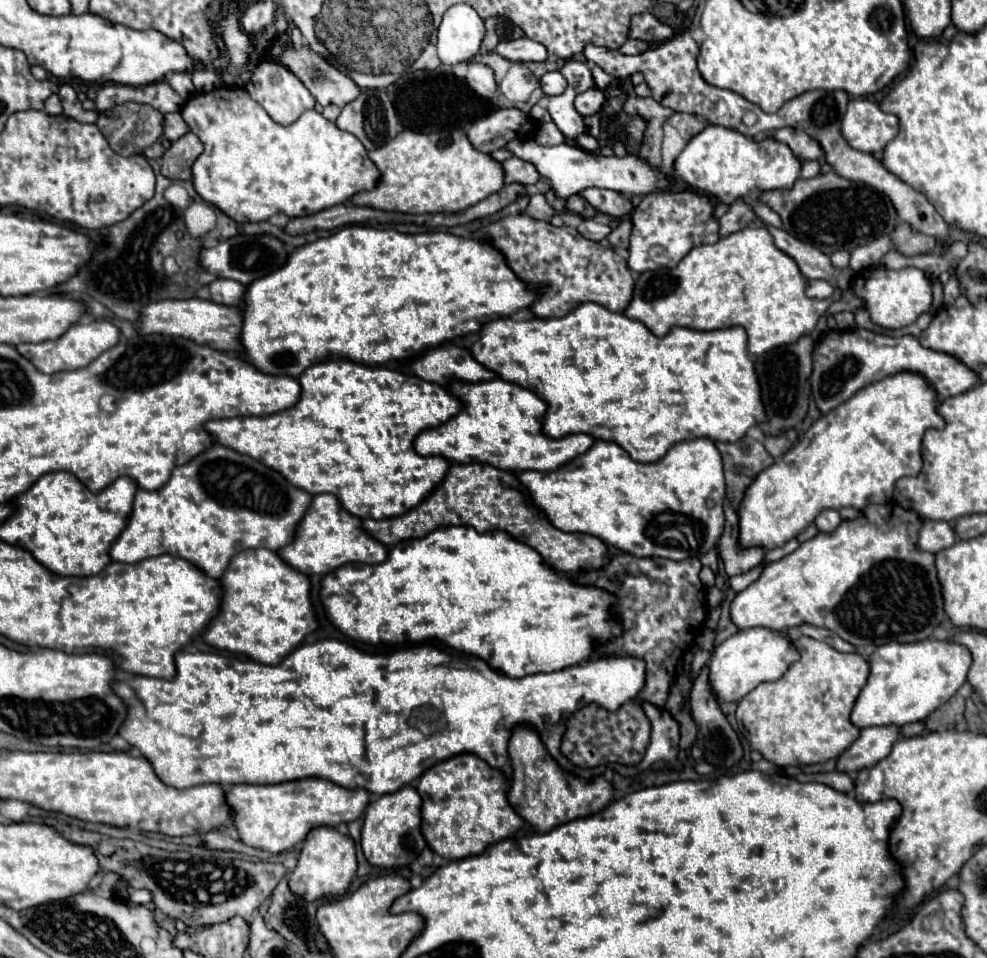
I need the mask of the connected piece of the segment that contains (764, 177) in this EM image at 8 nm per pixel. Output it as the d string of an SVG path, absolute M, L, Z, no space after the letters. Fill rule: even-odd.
M706 126L686 144L674 162L674 176L724 204L732 204L750 190L790 190L798 174L800 162L786 144L772 138L752 140L724 126Z

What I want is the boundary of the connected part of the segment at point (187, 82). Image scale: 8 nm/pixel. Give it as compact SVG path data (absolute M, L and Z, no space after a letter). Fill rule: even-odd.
M174 72L174 74L168 74L166 76L166 82L182 96L182 98L190 98L194 94L194 84L192 84L192 78L188 72Z

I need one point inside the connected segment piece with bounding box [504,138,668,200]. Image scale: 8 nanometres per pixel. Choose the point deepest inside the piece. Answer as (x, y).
(568, 169)

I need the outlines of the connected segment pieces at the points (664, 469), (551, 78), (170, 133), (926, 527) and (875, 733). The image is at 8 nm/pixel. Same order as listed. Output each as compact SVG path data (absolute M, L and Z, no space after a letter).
M694 438L674 444L668 454L652 464L634 462L618 444L596 440L584 454L550 472L520 472L520 484L528 490L534 506L566 532L582 532L638 558L660 556L670 560L686 560L706 554L716 546L724 530L724 470L718 448L708 438Z
M546 72L540 78L540 88L546 96L558 96L566 90L566 86L568 86L568 82L560 72Z
M164 114L164 138L166 140L176 140L188 132L188 126L180 114Z
M926 520L918 530L918 550L922 552L940 552L950 548L956 540L956 534L948 522L934 522Z
M872 726L860 730L860 736L852 742L852 746L838 756L836 770L852 774L866 766L874 766L874 762L880 762L886 754L890 754L890 746L898 738L900 730L896 726Z

